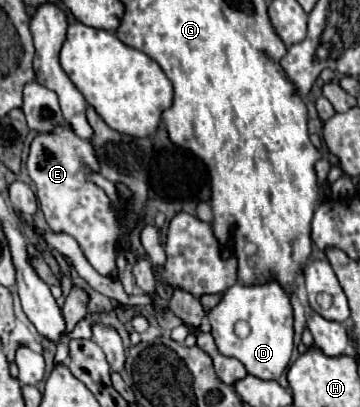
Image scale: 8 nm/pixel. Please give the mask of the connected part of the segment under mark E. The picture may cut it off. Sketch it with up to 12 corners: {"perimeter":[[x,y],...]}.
{"perimeter":[[67,126],[37,134],[27,170],[53,232],[117,274],[115,206],[99,158]]}

